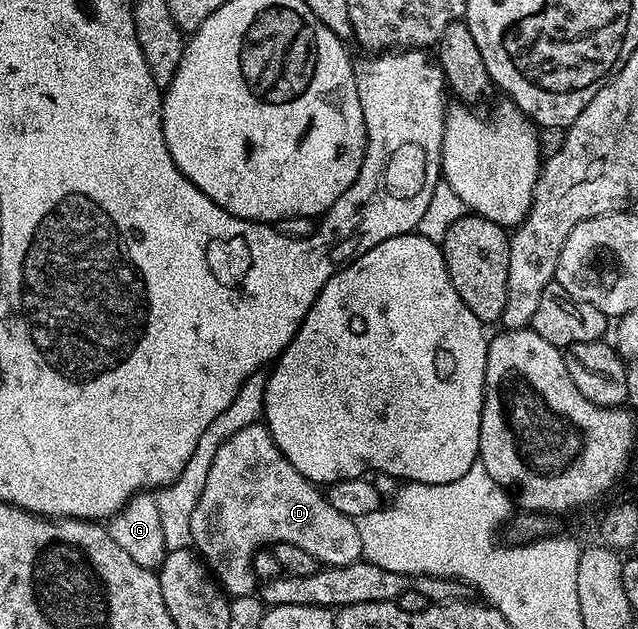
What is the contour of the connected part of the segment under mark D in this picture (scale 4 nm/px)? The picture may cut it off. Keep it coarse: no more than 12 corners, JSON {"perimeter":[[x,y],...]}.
{"perimeter":[[268,428],[218,447],[190,516],[229,598],[278,543],[324,567],[362,557],[359,524]]}

